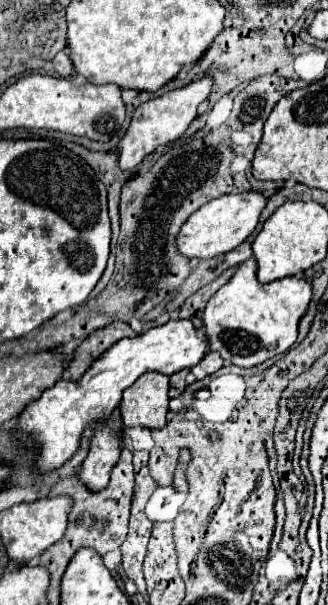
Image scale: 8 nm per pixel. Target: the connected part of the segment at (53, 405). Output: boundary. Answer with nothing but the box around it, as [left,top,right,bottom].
[18,320,210,472]

